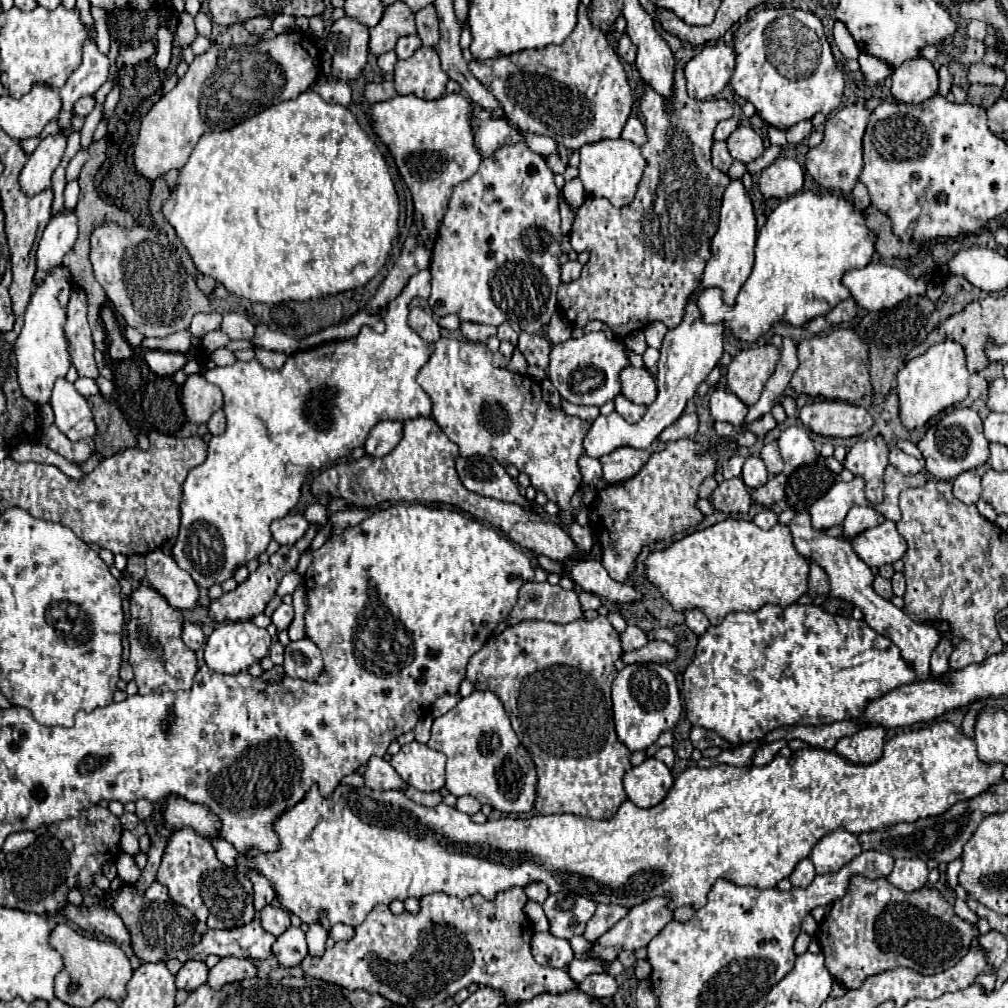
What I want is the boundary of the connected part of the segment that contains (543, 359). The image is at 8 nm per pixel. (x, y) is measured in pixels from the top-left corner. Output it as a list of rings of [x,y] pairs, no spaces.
[[[521,332],[517,348],[523,352],[523,356],[527,358],[529,364],[547,368],[547,364],[549,364],[549,352],[551,352],[551,342],[545,336]]]

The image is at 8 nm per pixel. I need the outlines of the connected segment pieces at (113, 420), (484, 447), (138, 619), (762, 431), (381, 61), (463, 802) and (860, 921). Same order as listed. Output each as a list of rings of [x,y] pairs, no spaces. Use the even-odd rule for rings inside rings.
[[[95,394],[87,400],[93,410],[93,418],[97,422],[97,436],[95,436],[95,448],[105,458],[123,452],[127,448],[137,446],[137,438],[131,432],[123,412],[115,406],[115,402],[105,400],[101,394]]]
[[[439,338],[433,344],[429,362],[419,370],[417,382],[433,402],[433,418],[447,434],[447,438],[459,446],[461,456],[465,458],[473,454],[493,456],[497,458],[497,462],[501,462],[503,468],[515,466],[519,472],[525,472],[531,478],[531,486],[535,490],[545,492],[545,496],[551,502],[561,506],[561,516],[565,518],[563,524],[571,522],[569,518],[573,516],[573,508],[569,506],[569,500],[579,490],[581,484],[577,460],[585,452],[583,438],[589,432],[591,422],[567,416],[563,408],[553,406],[543,398],[539,382],[537,382],[537,392],[533,392],[533,380],[529,376],[525,386],[525,376],[521,376],[519,372],[493,366],[491,350],[487,348],[487,344],[471,342],[465,338]]]
[[[141,582],[139,588],[131,592],[129,622],[125,624],[129,640],[129,664],[135,672],[135,682],[139,694],[161,694],[161,692],[179,692],[189,690],[197,672],[195,652],[189,650],[181,640],[185,618],[183,614],[169,606],[157,590]]]
[[[765,414],[765,418],[759,418],[757,422],[751,422],[747,426],[747,430],[751,430],[755,436],[765,436],[769,430],[773,430],[777,426],[777,422],[773,420],[771,414]]]
[[[387,52],[387,54],[381,54],[377,58],[377,66],[383,70],[383,74],[391,74],[393,68],[395,68],[395,62],[397,62],[397,54],[395,52]]]
[[[461,796],[461,798],[457,798],[457,810],[473,816],[475,812],[481,810],[481,804],[473,796]]]
[[[853,876],[847,894],[833,902],[815,938],[821,944],[829,974],[845,988],[857,988],[865,978],[897,966],[913,968],[919,974],[949,970],[969,952],[973,930],[935,888],[905,894],[885,878],[867,880]]]

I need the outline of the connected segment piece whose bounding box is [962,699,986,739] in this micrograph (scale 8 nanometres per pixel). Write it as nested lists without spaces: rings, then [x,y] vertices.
[[[980,699],[970,705],[969,710],[962,722],[962,732],[965,734],[965,736],[974,739],[974,725],[976,722],[976,716],[985,701],[985,699]]]

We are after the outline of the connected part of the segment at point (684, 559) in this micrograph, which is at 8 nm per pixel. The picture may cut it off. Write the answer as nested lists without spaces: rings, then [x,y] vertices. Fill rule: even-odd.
[[[723,520],[711,528],[685,536],[663,552],[651,552],[645,560],[645,570],[649,582],[661,590],[675,610],[699,608],[705,612],[711,624],[721,624],[729,612],[755,612],[765,604],[779,604],[785,608],[795,604],[809,590],[809,562],[795,550],[789,526],[783,524],[761,530],[753,522]]]

